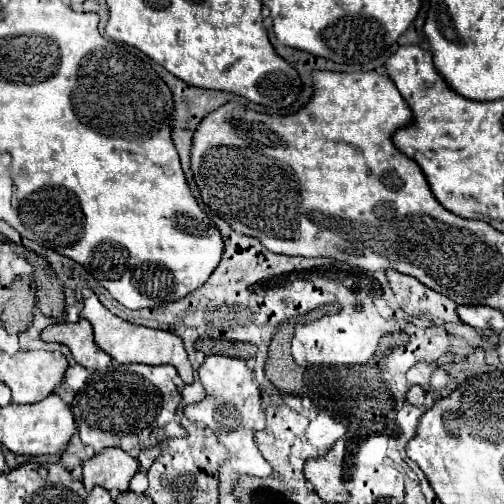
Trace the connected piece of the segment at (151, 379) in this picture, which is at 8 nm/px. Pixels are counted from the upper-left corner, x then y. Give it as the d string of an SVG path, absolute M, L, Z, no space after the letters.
M112 364L106 370L92 372L84 388L76 392L72 402L78 434L86 446L100 452L108 446L118 446L126 452L134 448L150 448L166 438L186 436L186 430L176 422L176 408L182 396L174 384L174 366L144 366L144 364Z

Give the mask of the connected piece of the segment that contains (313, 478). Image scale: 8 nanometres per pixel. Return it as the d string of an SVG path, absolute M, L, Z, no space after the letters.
M338 440L334 448L322 458L310 458L304 462L304 476L314 486L324 502L346 502L348 492L342 484L342 460L346 440Z

